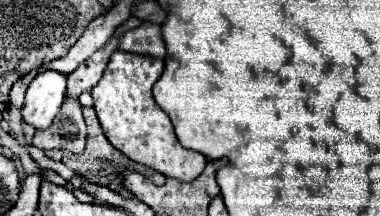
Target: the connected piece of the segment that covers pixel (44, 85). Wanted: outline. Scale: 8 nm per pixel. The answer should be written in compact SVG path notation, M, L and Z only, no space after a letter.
M44 70L28 86L22 118L34 128L48 128L54 116L60 112L66 96L66 74Z

